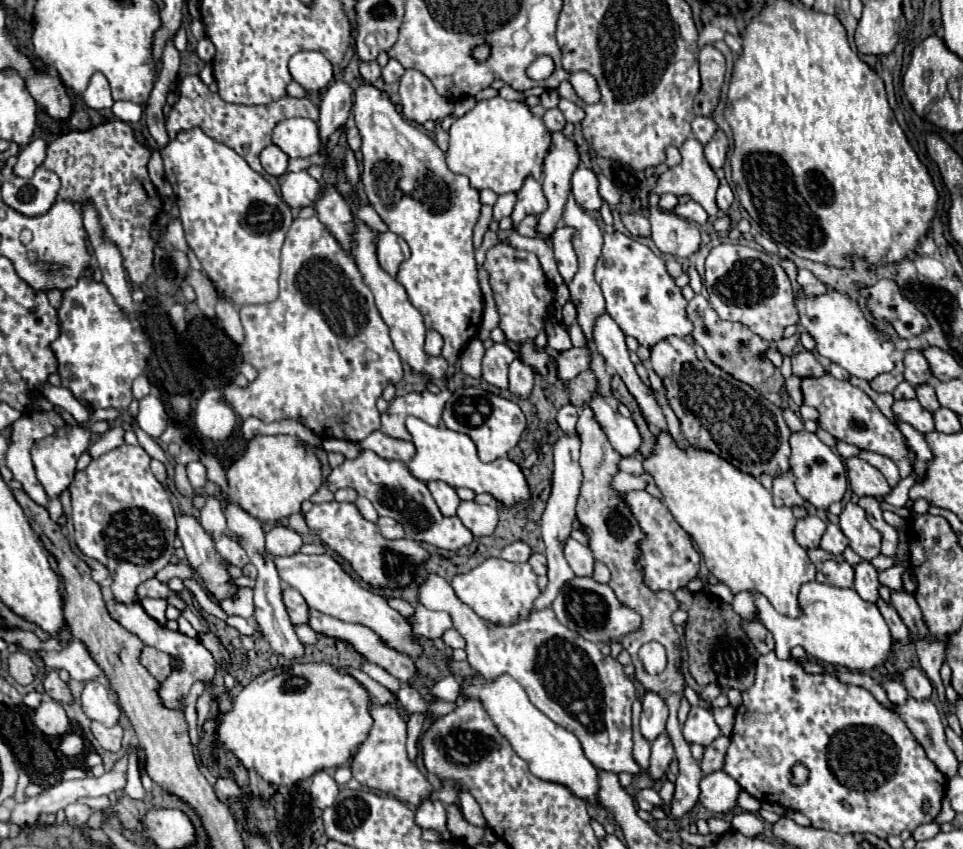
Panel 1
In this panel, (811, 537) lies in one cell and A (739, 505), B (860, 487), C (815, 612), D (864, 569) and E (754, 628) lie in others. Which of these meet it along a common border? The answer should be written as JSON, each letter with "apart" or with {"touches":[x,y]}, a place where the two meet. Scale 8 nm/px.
{"A":{"touches":[795,539]},"B":"apart","C":"apart","D":"apart","E":"apart"}

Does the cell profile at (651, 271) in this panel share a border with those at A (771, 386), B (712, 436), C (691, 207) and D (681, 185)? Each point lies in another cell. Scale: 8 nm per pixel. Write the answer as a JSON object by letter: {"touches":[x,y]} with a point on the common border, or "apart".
{"A":{"touches":[689,319]},"B":{"touches":[667,337]},"C":"apart","D":"apart"}

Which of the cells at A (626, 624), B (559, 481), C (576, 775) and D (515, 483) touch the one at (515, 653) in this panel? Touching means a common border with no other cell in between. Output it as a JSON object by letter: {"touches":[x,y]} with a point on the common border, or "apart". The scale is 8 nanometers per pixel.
{"A":{"touches":[571,628]},"B":{"touches":[541,609]},"C":{"touches":[544,714]},"D":"apart"}

